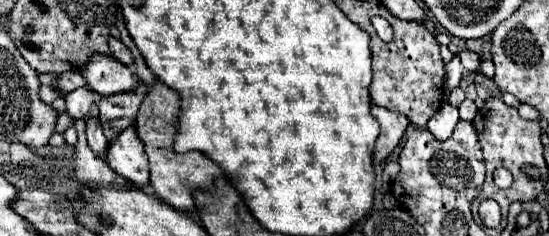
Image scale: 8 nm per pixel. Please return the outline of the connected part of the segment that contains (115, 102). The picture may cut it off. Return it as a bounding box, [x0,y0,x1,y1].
[100,82,148,142]

